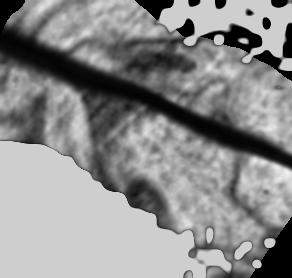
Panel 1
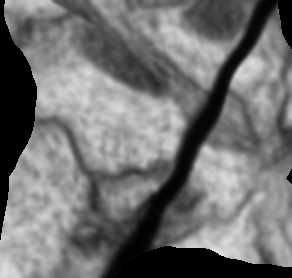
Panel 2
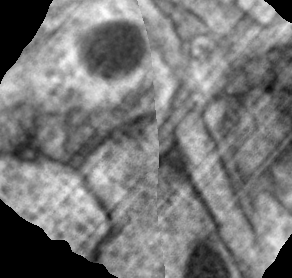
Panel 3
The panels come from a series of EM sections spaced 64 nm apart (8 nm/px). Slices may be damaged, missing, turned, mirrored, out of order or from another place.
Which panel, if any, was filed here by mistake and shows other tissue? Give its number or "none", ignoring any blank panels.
none

